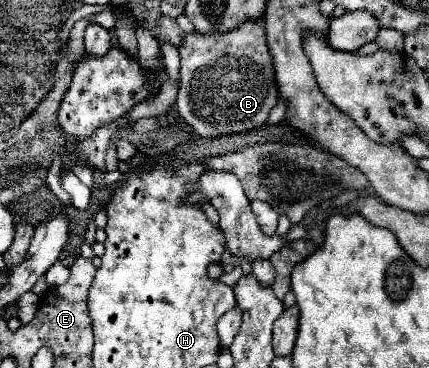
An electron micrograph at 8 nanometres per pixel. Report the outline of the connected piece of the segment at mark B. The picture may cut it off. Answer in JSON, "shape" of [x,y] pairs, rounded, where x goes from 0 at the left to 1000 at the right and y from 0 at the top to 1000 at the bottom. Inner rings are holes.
{"shape":[[[571,60],[543,87],[497,98],[436,92],[417,152],[422,245],[413,304],[464,370],[501,375],[613,342],[627,299],[650,272],[613,60]]]}

